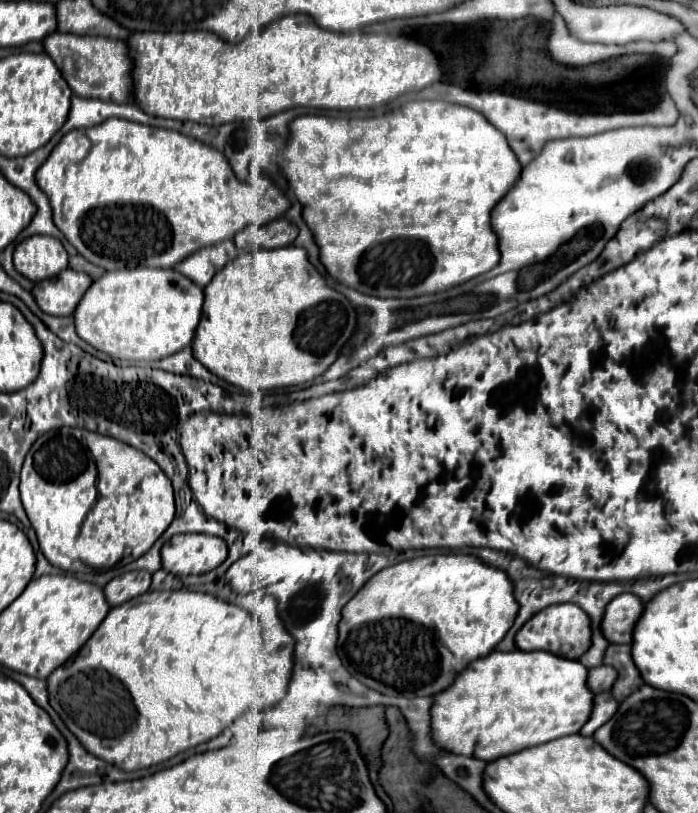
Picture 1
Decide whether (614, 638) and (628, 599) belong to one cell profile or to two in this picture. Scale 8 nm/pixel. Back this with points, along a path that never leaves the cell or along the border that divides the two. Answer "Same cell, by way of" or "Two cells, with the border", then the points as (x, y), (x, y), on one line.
Same cell, by way of (611, 610)

